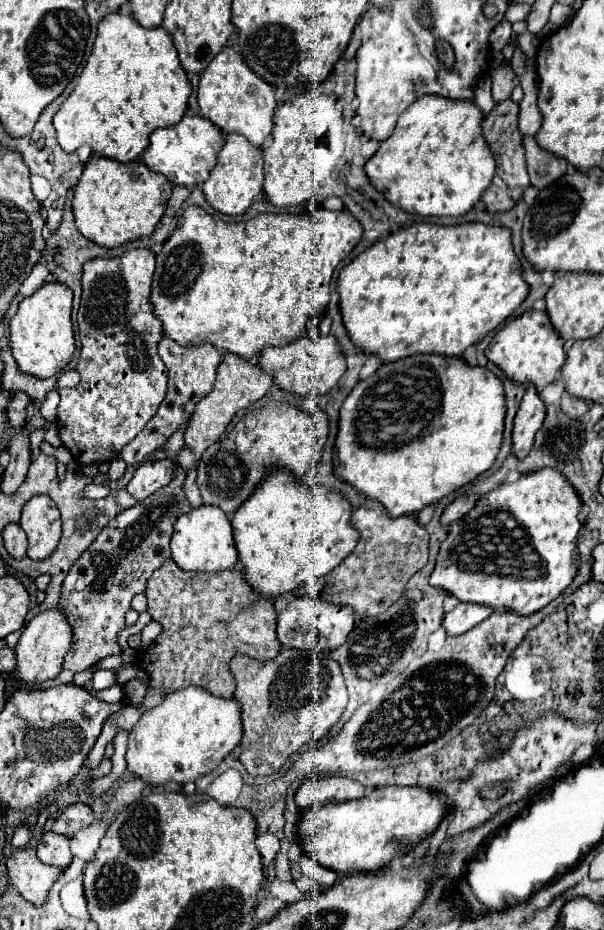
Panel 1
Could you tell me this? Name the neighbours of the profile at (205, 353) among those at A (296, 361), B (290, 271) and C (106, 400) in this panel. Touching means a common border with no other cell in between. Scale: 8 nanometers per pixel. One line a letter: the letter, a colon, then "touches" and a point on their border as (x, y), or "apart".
A: apart
B: touches (192, 344)
C: touches (162, 399)

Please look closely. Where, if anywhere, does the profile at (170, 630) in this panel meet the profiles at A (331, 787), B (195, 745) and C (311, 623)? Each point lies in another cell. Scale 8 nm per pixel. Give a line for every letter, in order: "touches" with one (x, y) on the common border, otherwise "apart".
A: apart
B: touches (202, 688)
C: touches (276, 633)

